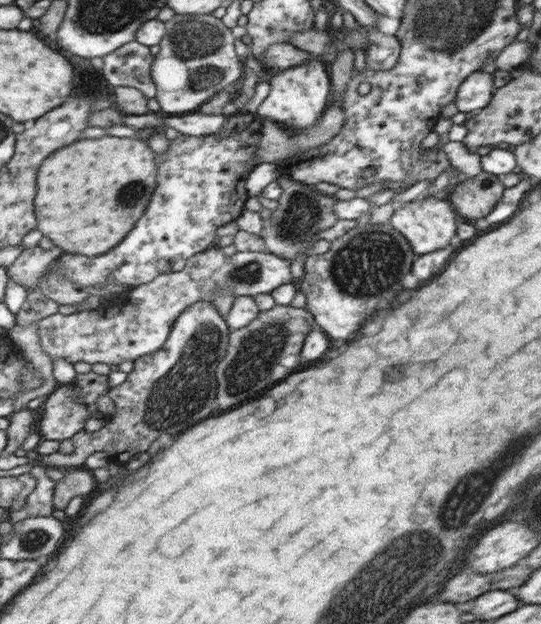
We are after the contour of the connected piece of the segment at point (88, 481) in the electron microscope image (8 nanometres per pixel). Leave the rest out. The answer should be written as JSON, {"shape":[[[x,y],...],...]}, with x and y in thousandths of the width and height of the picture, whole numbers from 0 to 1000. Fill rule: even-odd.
{"shape":[[[157,750],[120,755],[118,764],[105,772],[100,811],[122,817],[137,795],[155,795],[174,782],[174,764]]]}

